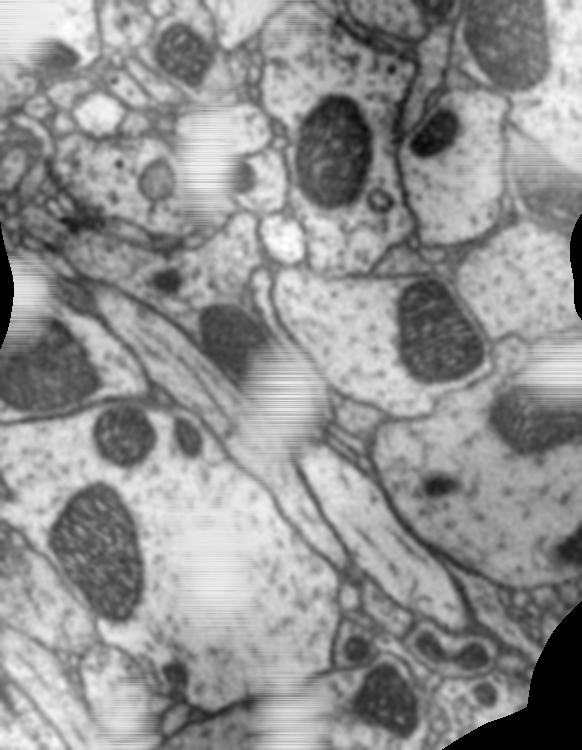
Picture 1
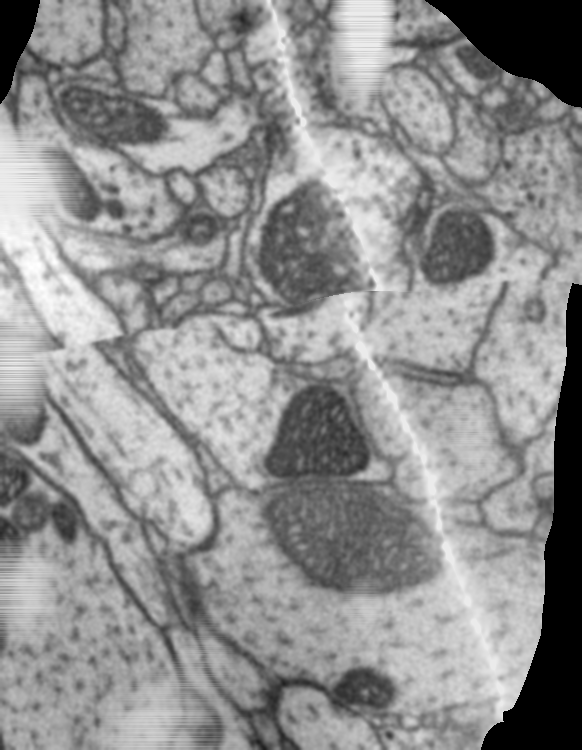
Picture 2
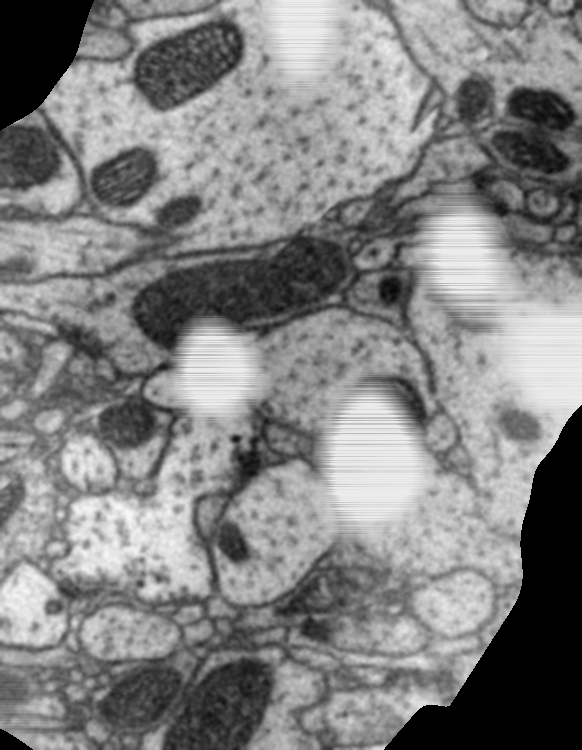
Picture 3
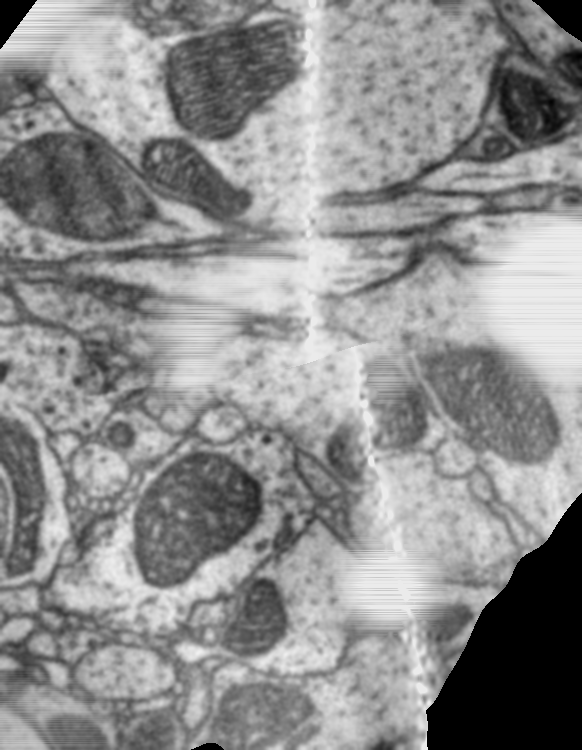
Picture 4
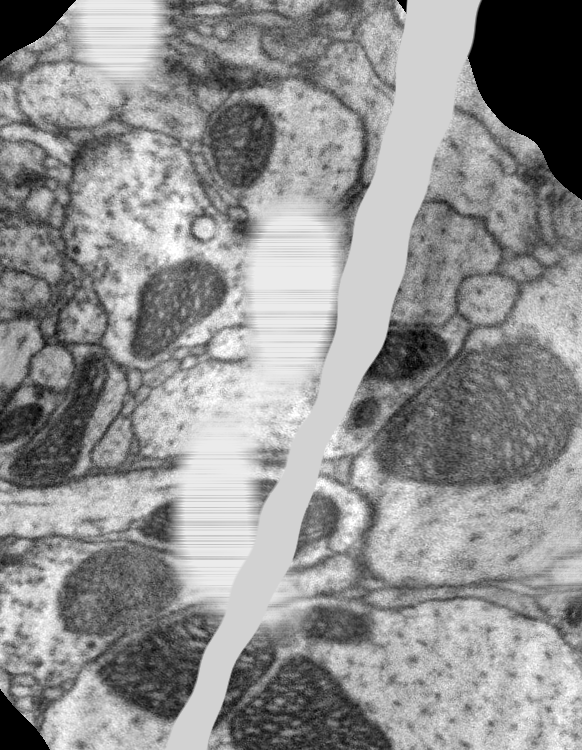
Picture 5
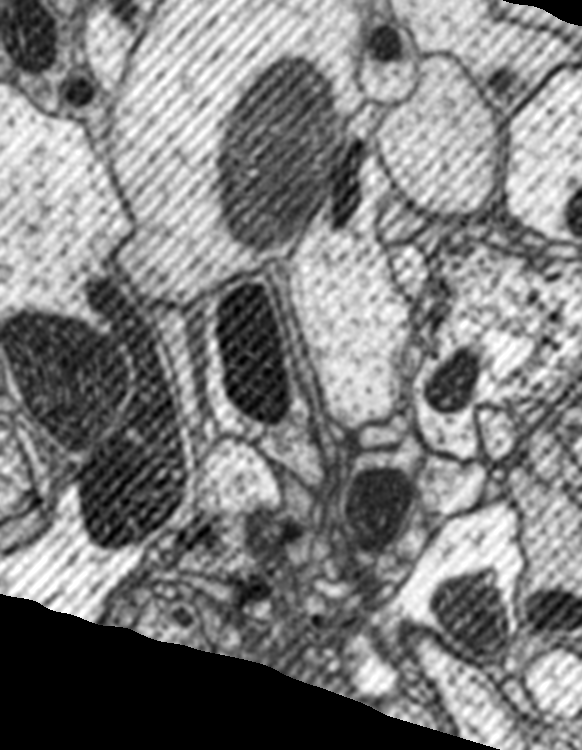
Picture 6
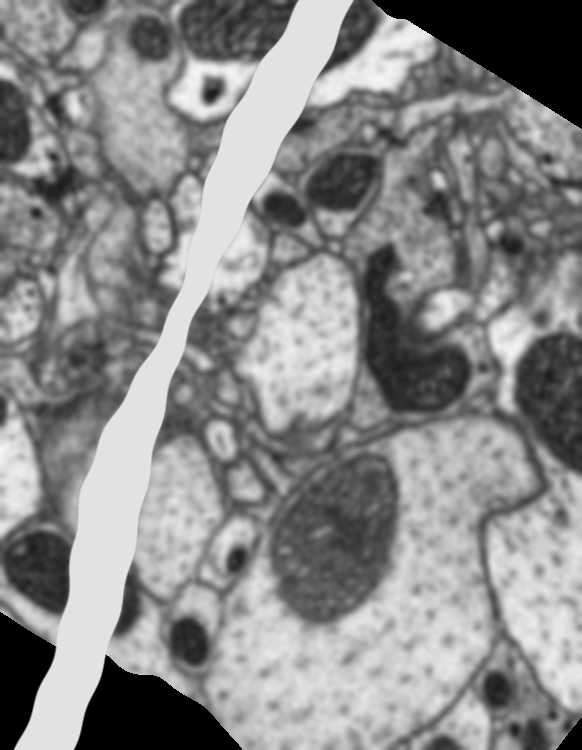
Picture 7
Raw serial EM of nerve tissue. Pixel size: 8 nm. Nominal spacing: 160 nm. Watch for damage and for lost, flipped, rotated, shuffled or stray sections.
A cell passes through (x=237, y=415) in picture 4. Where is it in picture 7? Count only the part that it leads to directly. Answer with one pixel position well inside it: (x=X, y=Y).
(x=220, y=433)

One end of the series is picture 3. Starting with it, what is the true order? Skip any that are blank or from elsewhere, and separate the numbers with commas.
3, 1, 4, 2, 5, 6, 7

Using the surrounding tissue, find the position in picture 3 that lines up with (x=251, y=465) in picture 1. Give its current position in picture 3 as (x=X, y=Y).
(x=261, y=213)

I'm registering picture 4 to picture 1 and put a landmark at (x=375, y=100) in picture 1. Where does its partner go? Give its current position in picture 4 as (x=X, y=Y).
(x=188, y=588)

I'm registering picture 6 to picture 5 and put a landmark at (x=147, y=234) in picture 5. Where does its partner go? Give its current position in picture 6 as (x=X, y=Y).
(x=557, y=334)

